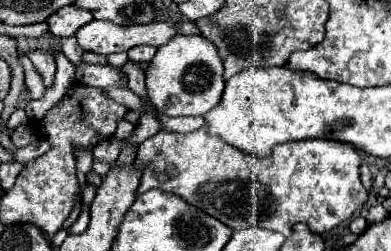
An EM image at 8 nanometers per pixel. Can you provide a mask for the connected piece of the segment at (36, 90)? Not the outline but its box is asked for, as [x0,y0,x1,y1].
[18,52,46,100]

